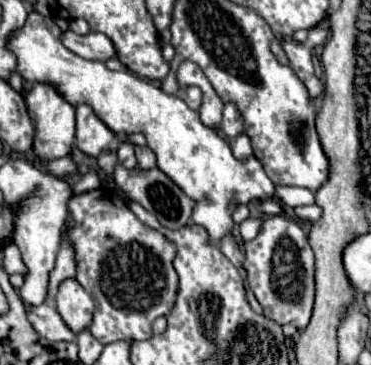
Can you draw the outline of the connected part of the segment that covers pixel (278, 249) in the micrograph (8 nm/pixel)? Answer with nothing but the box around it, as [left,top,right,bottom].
[244,216,314,330]

